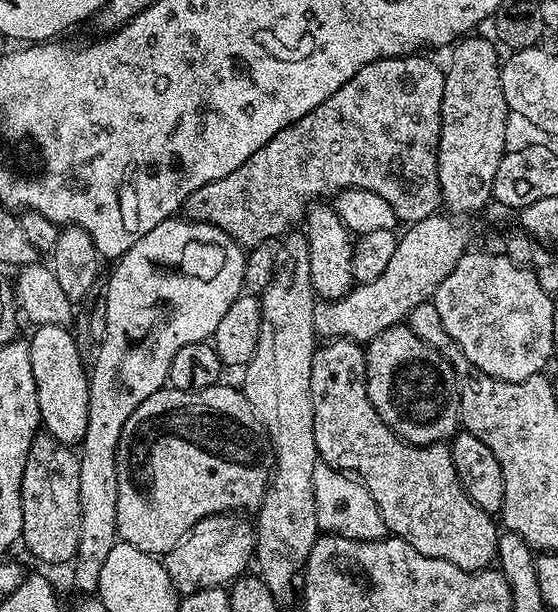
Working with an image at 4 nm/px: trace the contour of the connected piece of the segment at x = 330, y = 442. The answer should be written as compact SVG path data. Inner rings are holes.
M334 339L322 342L314 350L313 360L311 361L311 393L313 394L315 445L317 446L320 462L326 463L337 471L355 473L356 478L370 491L371 497L374 498L375 505L378 506L379 513L382 514L385 522L385 530L390 536L407 541L415 549L419 549L419 553L423 553L427 557L451 561L451 565L459 565L459 569L464 571L486 570L496 560L497 536L499 534L498 524L490 512L479 509L479 505L475 505L475 501L471 501L471 497L467 497L467 493L455 473L452 450L445 443L427 443L424 445L406 443L405 440L398 439L396 433L385 424L383 417L379 417L379 413L375 413L375 405L371 405L371 401L367 397L367 389L365 388L365 347L362 344L353 343L350 339Z

